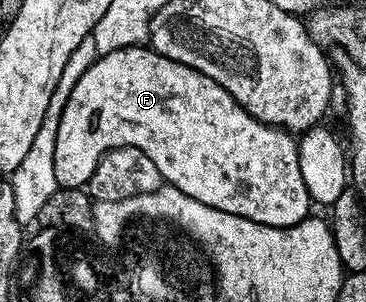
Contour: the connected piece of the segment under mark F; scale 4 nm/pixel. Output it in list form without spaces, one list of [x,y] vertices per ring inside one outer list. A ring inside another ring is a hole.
[[[145,44],[129,45],[103,53],[84,71],[72,87],[63,113],[55,145],[55,183],[59,189],[80,189],[108,151],[136,147],[156,163],[163,182],[175,185],[184,195],[192,195],[208,207],[252,219],[277,229],[287,229],[312,213],[308,189],[300,175],[298,141],[287,130],[257,121],[220,83],[184,63],[176,63]]]

